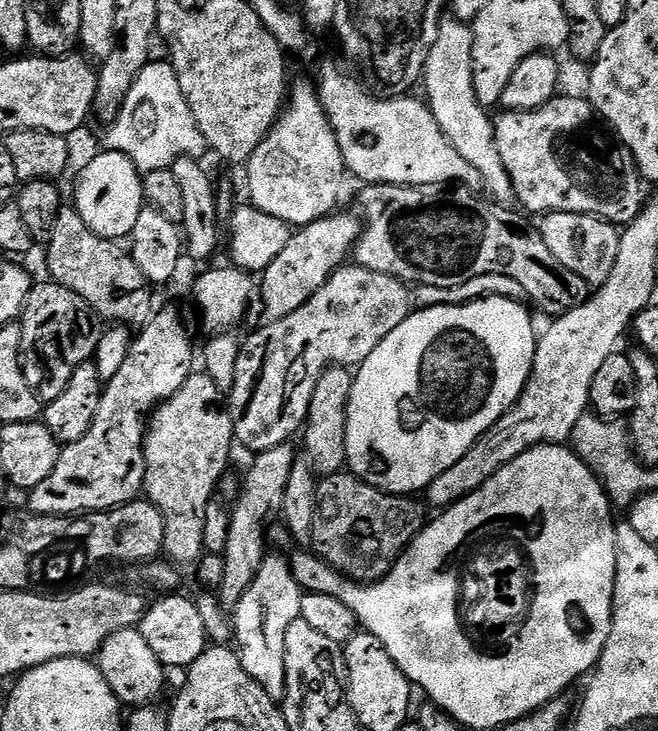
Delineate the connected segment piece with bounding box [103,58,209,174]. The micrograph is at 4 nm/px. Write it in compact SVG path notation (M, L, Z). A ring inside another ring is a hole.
M153 59L142 70L142 74L134 78L123 107L107 128L103 147L109 152L126 154L141 174L163 168L171 169L180 156L200 158L203 152L209 151L202 130L194 122L186 94L182 94L178 74L167 59Z

